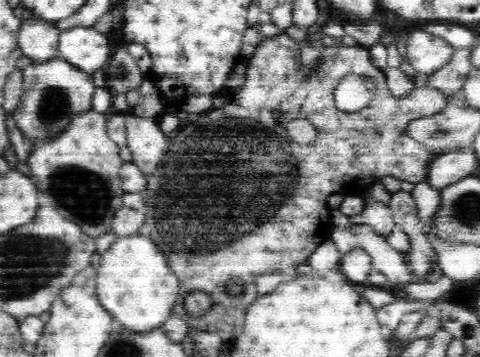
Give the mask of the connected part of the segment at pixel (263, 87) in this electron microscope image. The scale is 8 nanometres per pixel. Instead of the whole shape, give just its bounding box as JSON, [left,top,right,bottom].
[144,32,448,339]

